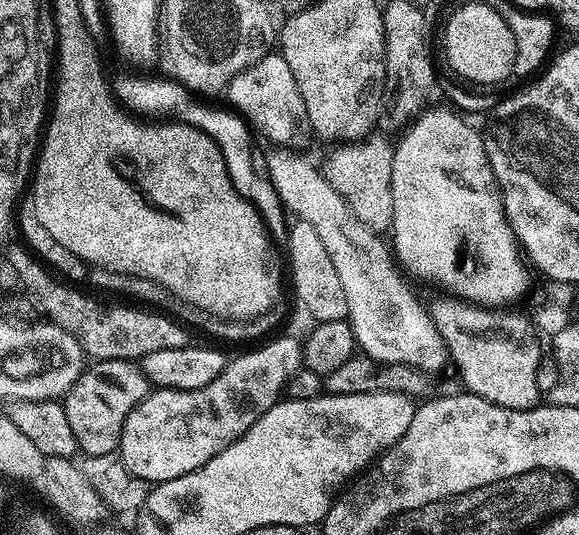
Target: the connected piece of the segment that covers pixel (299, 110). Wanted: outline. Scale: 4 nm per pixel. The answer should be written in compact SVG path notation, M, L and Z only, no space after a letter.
M268 54L262 56L253 66L249 66L233 82L229 82L225 93L226 99L231 99L230 107L243 117L256 133L259 132L267 140L272 140L272 145L283 150L306 149L307 136L312 135L309 126L309 114L305 114L305 102L301 99L301 90L297 90L297 81L293 79L293 70L289 70L289 62L281 54Z

